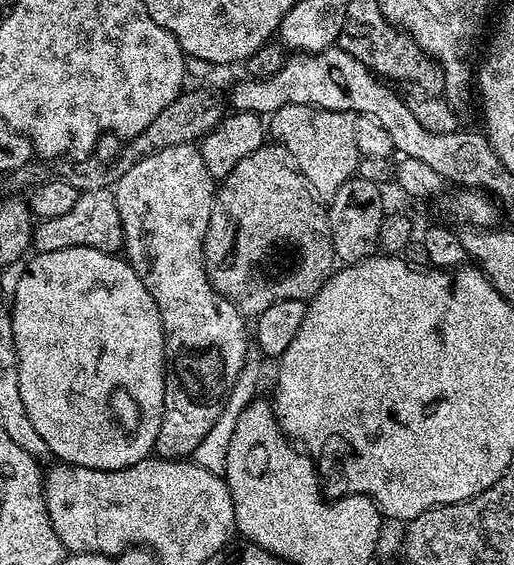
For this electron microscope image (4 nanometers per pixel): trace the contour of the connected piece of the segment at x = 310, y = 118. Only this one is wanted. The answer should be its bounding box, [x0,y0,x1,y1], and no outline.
[267,105,362,199]

